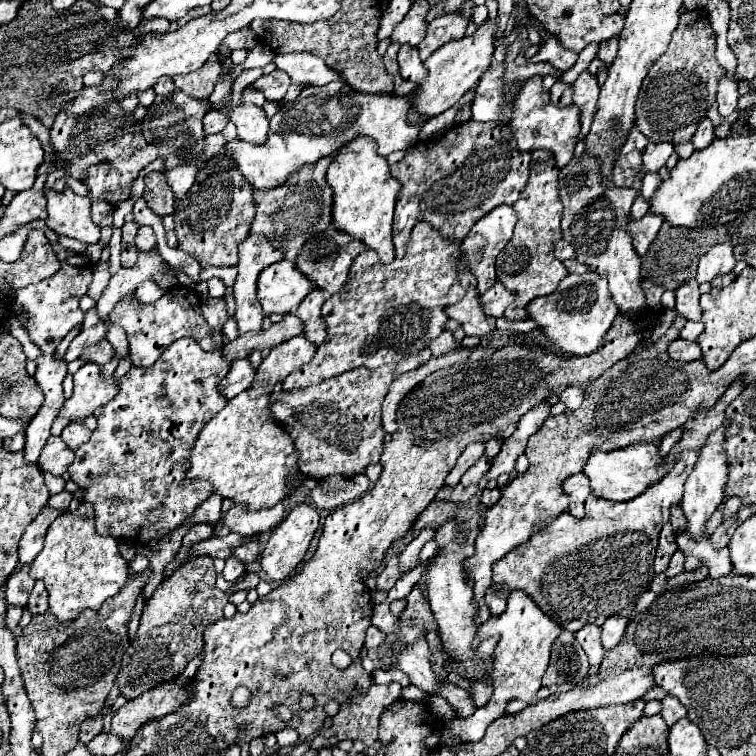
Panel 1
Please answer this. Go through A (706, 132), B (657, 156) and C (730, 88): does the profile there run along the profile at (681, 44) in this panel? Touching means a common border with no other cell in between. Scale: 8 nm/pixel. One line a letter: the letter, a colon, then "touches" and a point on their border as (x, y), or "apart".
A: touches (697, 128)
B: touches (663, 140)
C: touches (717, 87)

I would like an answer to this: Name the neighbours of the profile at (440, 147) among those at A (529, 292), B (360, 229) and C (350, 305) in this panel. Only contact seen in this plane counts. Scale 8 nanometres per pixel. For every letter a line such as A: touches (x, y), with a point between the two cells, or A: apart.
A: touches (527, 180)
B: touches (394, 209)
C: touches (430, 226)

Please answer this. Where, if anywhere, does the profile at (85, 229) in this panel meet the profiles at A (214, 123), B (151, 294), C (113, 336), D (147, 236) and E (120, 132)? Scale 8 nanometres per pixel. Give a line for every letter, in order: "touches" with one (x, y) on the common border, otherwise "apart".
A: apart
B: apart
C: apart
D: apart
E: touches (57, 190)

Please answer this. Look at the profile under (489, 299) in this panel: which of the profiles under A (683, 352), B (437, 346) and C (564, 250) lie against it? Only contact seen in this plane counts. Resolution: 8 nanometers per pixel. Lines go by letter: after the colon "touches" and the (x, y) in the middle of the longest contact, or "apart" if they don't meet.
A: apart
B: apart
C: apart

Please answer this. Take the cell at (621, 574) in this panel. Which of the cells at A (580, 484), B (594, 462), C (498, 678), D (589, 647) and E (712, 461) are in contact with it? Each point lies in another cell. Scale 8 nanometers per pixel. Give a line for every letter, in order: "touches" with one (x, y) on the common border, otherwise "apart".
A: touches (584, 509)
B: touches (636, 495)
C: touches (533, 601)
D: touches (587, 623)
E: touches (697, 458)

